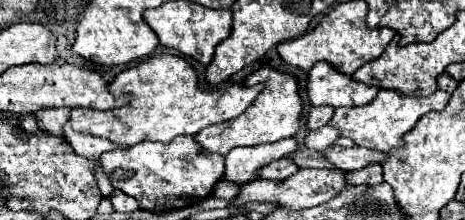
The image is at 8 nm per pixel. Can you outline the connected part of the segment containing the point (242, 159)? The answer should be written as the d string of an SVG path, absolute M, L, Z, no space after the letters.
M293 137L257 147L235 147L225 155L225 171L221 179L239 185L250 182L257 177L261 167L267 165L271 159L285 157L289 149L297 149L297 141Z

